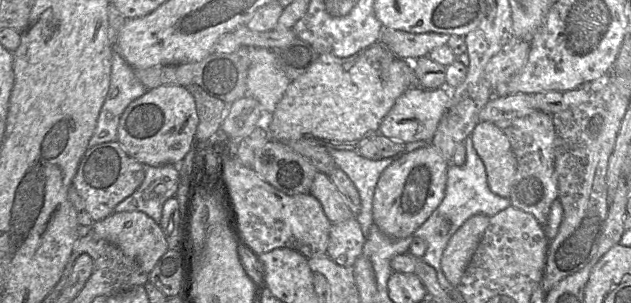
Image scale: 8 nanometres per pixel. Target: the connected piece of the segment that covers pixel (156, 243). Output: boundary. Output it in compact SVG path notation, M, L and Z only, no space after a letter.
M124 211L93 221L90 232L117 245L125 255L135 259L143 271L150 273L159 259L167 252L168 245L160 224L141 211Z

